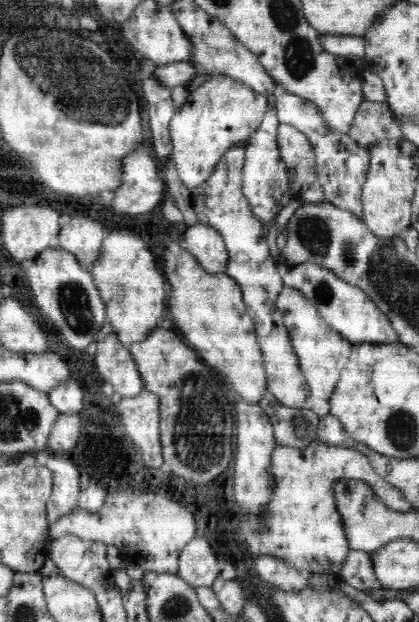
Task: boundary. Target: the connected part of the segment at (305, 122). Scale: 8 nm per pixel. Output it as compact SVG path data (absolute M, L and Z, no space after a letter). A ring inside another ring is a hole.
M283 85L274 89L275 105L280 123L288 124L301 131L310 139L317 158L317 180L327 201L338 208L350 211L361 217L362 188L370 166L370 151L355 143L347 134L331 130L315 103L299 95L289 93Z

